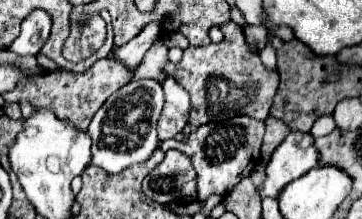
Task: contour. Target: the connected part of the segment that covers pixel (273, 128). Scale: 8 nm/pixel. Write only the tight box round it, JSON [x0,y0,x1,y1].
[262,116,290,156]

